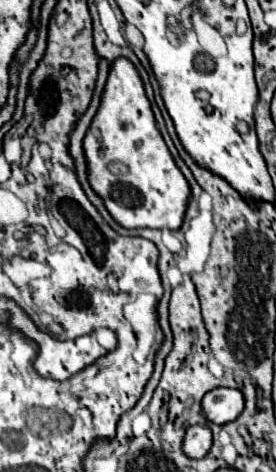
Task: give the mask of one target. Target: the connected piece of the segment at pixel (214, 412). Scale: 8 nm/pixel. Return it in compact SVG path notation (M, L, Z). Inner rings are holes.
M212 389L204 395L202 409L212 423L226 425L244 411L244 395L238 389Z

